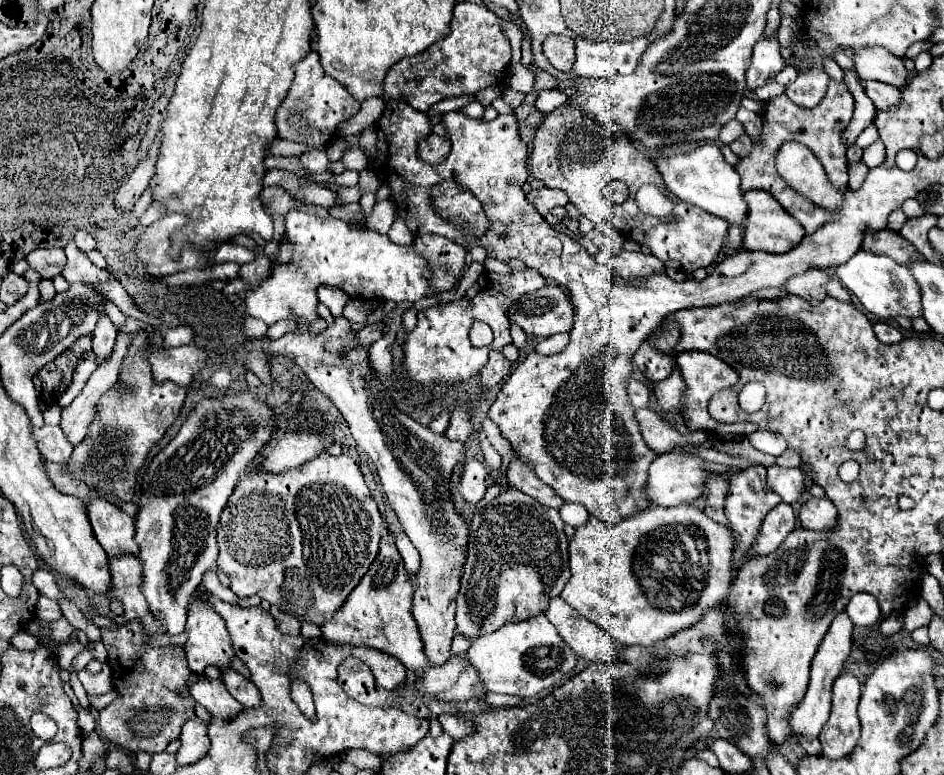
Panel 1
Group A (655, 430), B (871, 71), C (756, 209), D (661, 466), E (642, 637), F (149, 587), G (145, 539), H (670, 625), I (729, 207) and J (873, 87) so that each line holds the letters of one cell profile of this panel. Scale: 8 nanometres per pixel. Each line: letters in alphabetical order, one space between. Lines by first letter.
A
B
C
D
E H
F G
I
J

